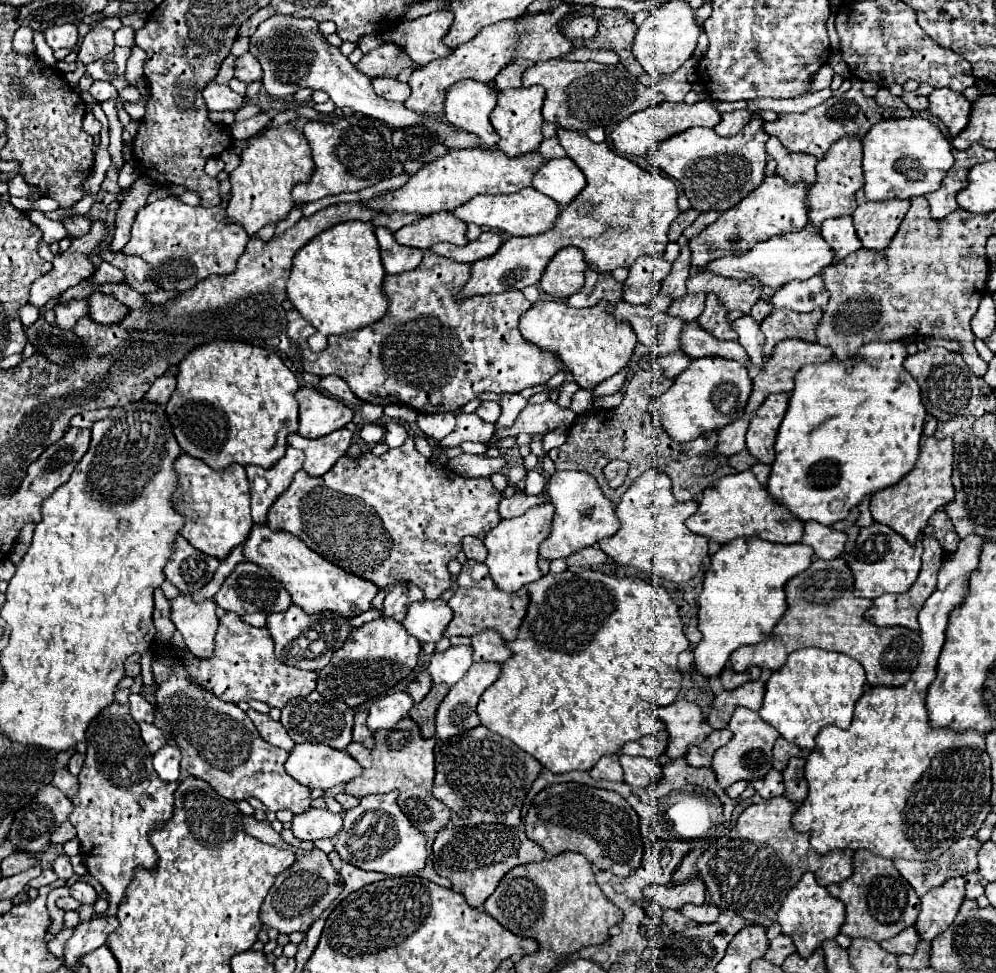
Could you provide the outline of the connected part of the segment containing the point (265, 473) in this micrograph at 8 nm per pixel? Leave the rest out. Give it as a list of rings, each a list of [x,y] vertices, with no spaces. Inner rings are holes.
[[[287,447],[285,455],[269,469],[247,465],[251,485],[251,515],[255,523],[267,523],[265,515],[271,503],[289,487],[293,475],[303,467],[305,455],[299,449]]]

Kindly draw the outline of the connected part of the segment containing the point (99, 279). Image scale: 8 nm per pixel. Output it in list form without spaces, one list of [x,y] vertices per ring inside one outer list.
[[[103,261],[94,274],[87,280],[92,284],[124,283],[125,275],[116,267]]]

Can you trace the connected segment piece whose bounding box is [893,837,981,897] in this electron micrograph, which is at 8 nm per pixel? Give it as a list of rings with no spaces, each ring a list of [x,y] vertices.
[[[975,837],[953,843],[937,861],[907,861],[893,859],[899,873],[911,883],[915,893],[923,897],[929,889],[943,885],[951,877],[965,877],[977,869],[979,843]]]

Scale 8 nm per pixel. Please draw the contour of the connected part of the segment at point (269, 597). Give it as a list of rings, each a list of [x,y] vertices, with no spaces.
[[[243,561],[243,563],[239,563],[239,567],[235,567],[235,571],[225,579],[221,591],[213,599],[225,611],[233,611],[237,615],[245,615],[245,613],[271,615],[277,611],[285,611],[291,605],[291,597],[283,589],[283,585],[277,579],[273,579],[265,569],[261,569],[259,565],[249,563],[249,561]]]

